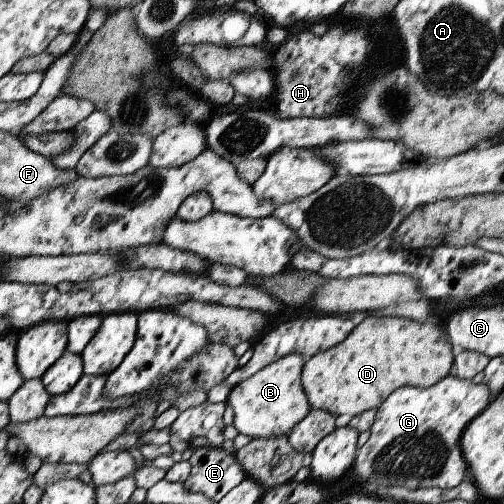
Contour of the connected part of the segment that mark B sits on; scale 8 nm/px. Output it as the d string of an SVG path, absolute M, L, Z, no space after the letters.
M290 353L265 366L246 380L231 388L226 404L234 411L233 425L240 434L255 438L280 438L308 416L311 406L302 388L302 367L305 360L299 354Z

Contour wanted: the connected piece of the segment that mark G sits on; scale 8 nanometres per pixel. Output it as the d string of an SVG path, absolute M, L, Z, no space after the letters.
M452 375L430 388L398 388L377 408L370 437L357 450L351 475L360 483L385 487L451 489L458 486L469 477L460 440L470 421L486 410L491 399L486 384Z

